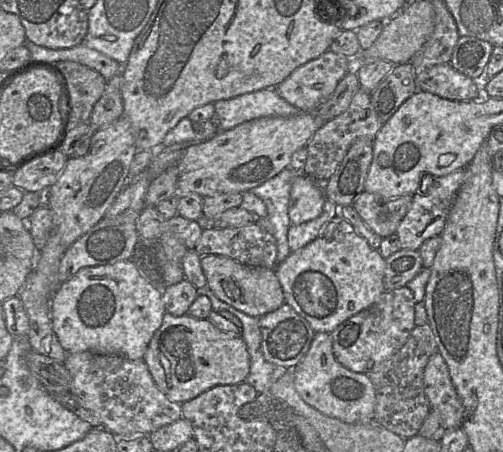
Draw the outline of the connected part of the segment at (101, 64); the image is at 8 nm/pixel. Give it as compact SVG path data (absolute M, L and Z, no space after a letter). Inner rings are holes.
M26 41L24 45L29 49L32 59L52 62L75 61L95 69L107 81L114 75L122 73L124 66L100 51L83 44L64 49L51 49L30 41Z

